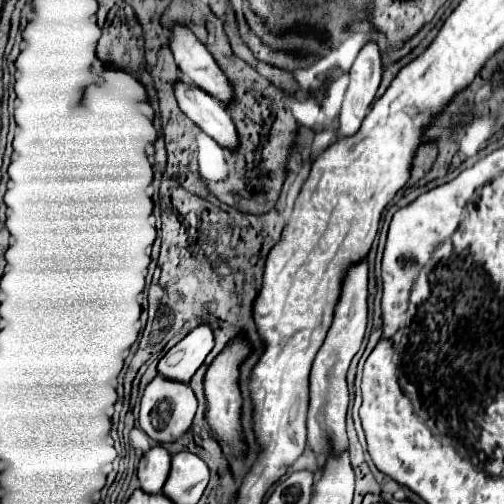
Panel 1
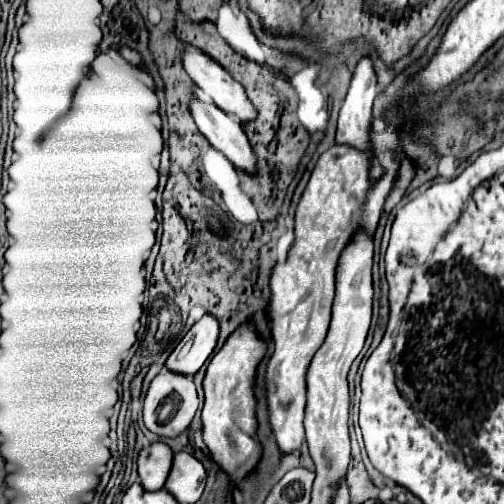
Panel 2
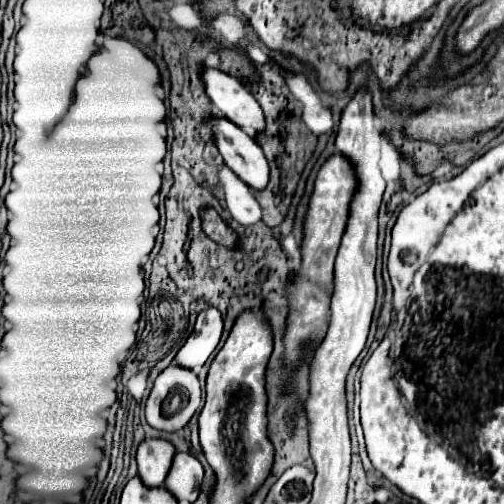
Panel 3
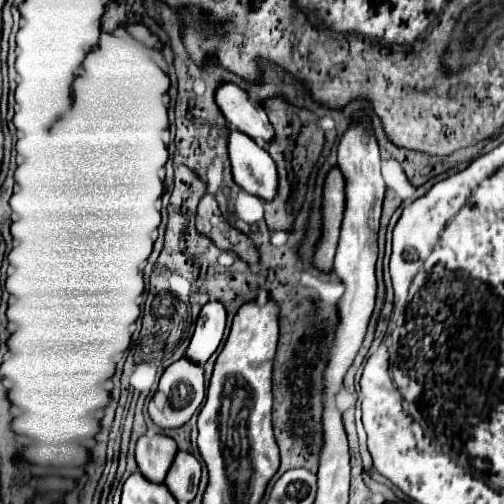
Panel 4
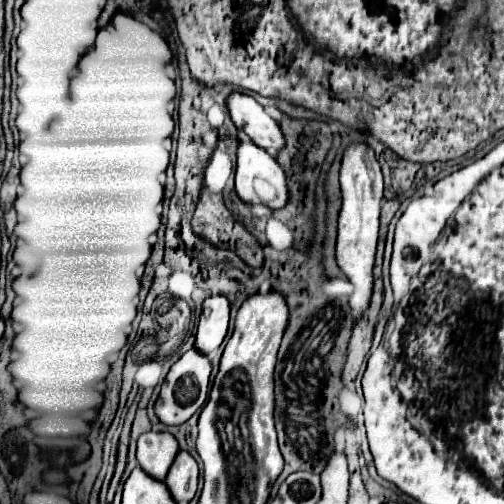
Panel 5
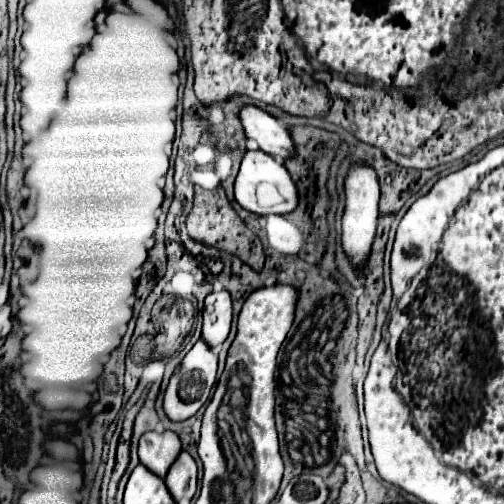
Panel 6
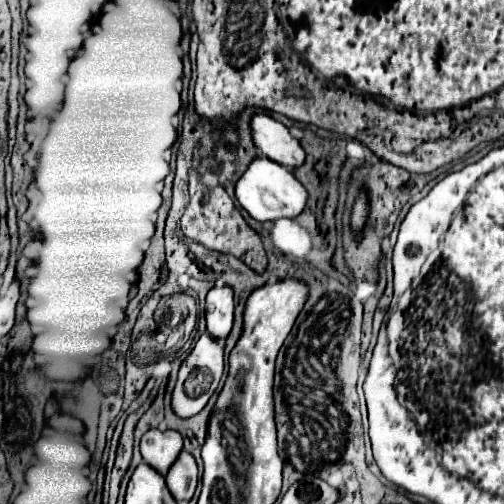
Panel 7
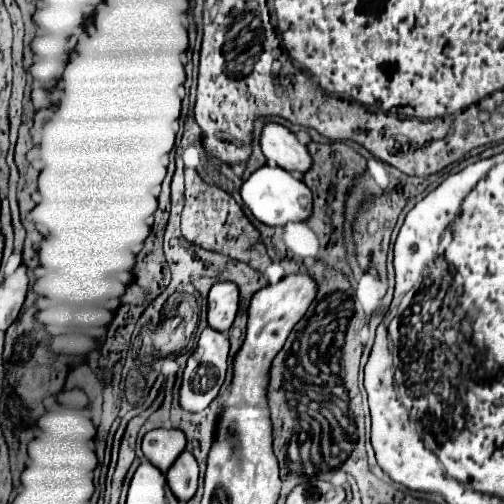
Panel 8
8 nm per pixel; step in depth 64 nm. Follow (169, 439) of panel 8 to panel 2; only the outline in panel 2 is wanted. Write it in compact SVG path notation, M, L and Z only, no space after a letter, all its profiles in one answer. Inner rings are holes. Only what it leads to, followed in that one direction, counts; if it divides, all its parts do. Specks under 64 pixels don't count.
M154 442L150 446L144 446L138 454L138 474L140 482L148 490L160 490L164 488L166 476L172 466L172 450L164 442Z

